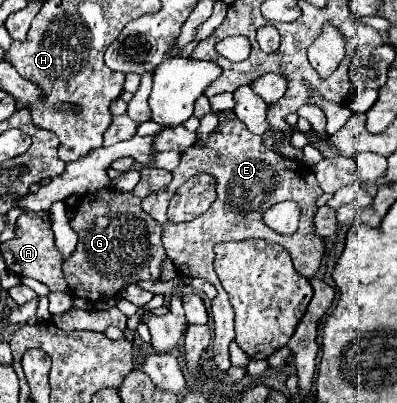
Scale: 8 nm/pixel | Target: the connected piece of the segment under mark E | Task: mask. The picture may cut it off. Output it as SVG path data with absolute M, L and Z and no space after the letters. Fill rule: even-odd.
M230 112L230 120L222 120L222 118L226 118L224 114L218 114L218 118L220 118L220 124L210 134L208 146L202 146L200 150L196 150L194 146L186 148L182 152L180 166L172 172L174 182L170 186L166 186L164 190L146 196L142 200L142 208L156 222L160 222L164 226L162 242L164 242L166 254L174 262L178 274L186 276L186 278L204 278L218 290L218 296L212 300L214 362L216 362L220 372L226 372L230 368L228 346L234 340L234 308L232 308L230 298L224 292L224 288L222 288L214 270L214 246L218 242L242 242L242 240L258 240L258 238L272 240L272 242L278 242L284 250L288 250L288 254L292 256L294 268L304 278L314 278L314 274L320 268L322 256L324 256L324 240L314 232L314 216L316 216L316 210L318 210L316 200L324 192L320 190L314 172L308 166L304 166L304 162L298 164L296 160L282 158L280 154L262 146L262 138L252 134L250 130L246 130L246 126L234 116L234 112ZM218 152L220 152L222 158L216 164L216 162L212 162L212 158ZM196 174L212 174L216 178L218 198L214 200L214 204L204 214L200 214L192 222L168 224L166 210L168 210L170 198L176 194L176 190L188 178L192 178ZM286 200L294 200L302 210L300 228L292 236L282 236L282 234L274 232L270 226L264 224L264 218L262 218L262 214L270 206L274 206L278 202L286 202Z

